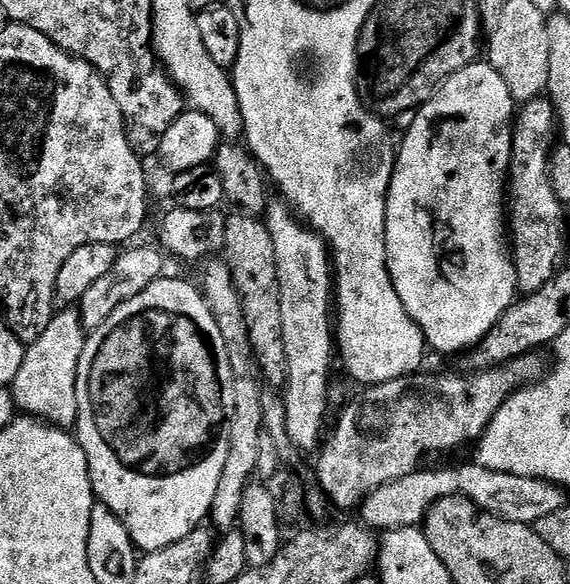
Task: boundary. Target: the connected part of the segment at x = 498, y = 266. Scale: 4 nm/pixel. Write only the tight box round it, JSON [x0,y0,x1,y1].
[385,63,519,353]

